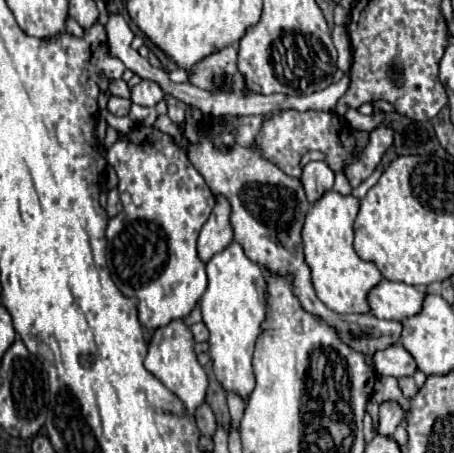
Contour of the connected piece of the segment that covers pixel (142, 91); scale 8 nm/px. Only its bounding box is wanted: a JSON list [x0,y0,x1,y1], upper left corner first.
[130,79,164,107]

